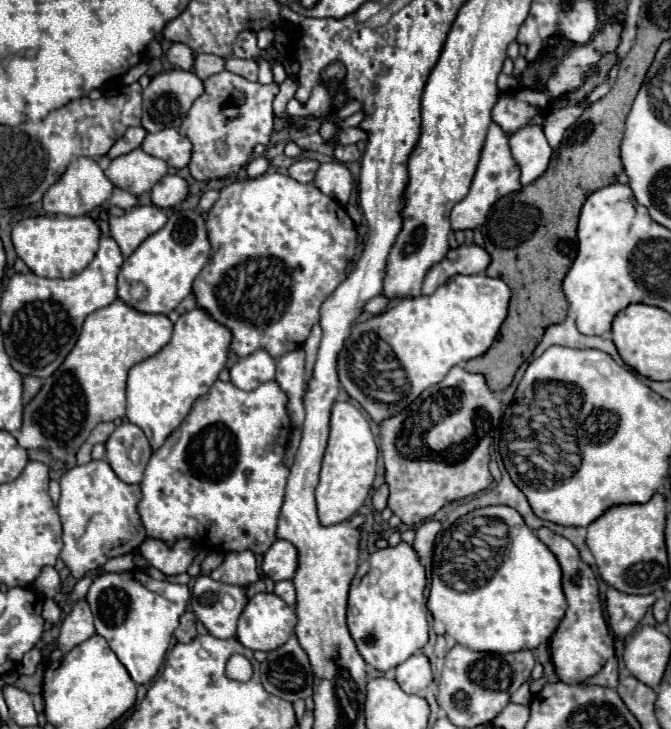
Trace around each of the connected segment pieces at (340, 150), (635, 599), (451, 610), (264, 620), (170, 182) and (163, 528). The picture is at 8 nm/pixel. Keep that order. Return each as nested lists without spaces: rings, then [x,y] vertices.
[[[336,145],[334,157],[340,163],[350,163],[350,161],[358,161],[360,159],[360,151],[358,151],[356,145]]]
[[[608,589],[606,611],[610,617],[612,635],[626,637],[638,625],[638,621],[644,617],[646,609],[654,601],[654,595],[628,595],[618,589]]]
[[[508,505],[482,507],[452,523],[438,539],[434,549],[432,587],[428,595],[428,609],[434,619],[442,621],[446,635],[456,643],[494,653],[512,653],[516,649],[536,649],[548,641],[558,627],[566,599],[562,593],[562,571],[554,553],[530,531],[520,513]]]
[[[258,593],[244,607],[244,611],[238,619],[236,637],[244,647],[248,647],[252,651],[266,651],[268,653],[268,651],[274,651],[280,645],[284,645],[284,641],[288,641],[294,635],[296,623],[298,623],[298,617],[294,613],[294,609],[288,603],[284,603],[278,595]]]
[[[164,175],[150,191],[152,203],[156,207],[174,207],[186,199],[186,193],[188,193],[188,185],[178,175]]]
[[[216,381],[212,389],[196,401],[182,425],[152,453],[146,465],[140,483],[142,499],[138,503],[138,515],[146,529],[146,537],[160,539],[166,545],[174,545],[180,539],[192,539],[194,545],[206,551],[240,553],[250,549],[254,555],[266,553],[276,541],[276,523],[288,479],[288,467],[282,461],[292,431],[286,403],[288,397],[276,381],[262,383],[254,391],[242,391],[230,381]]]

